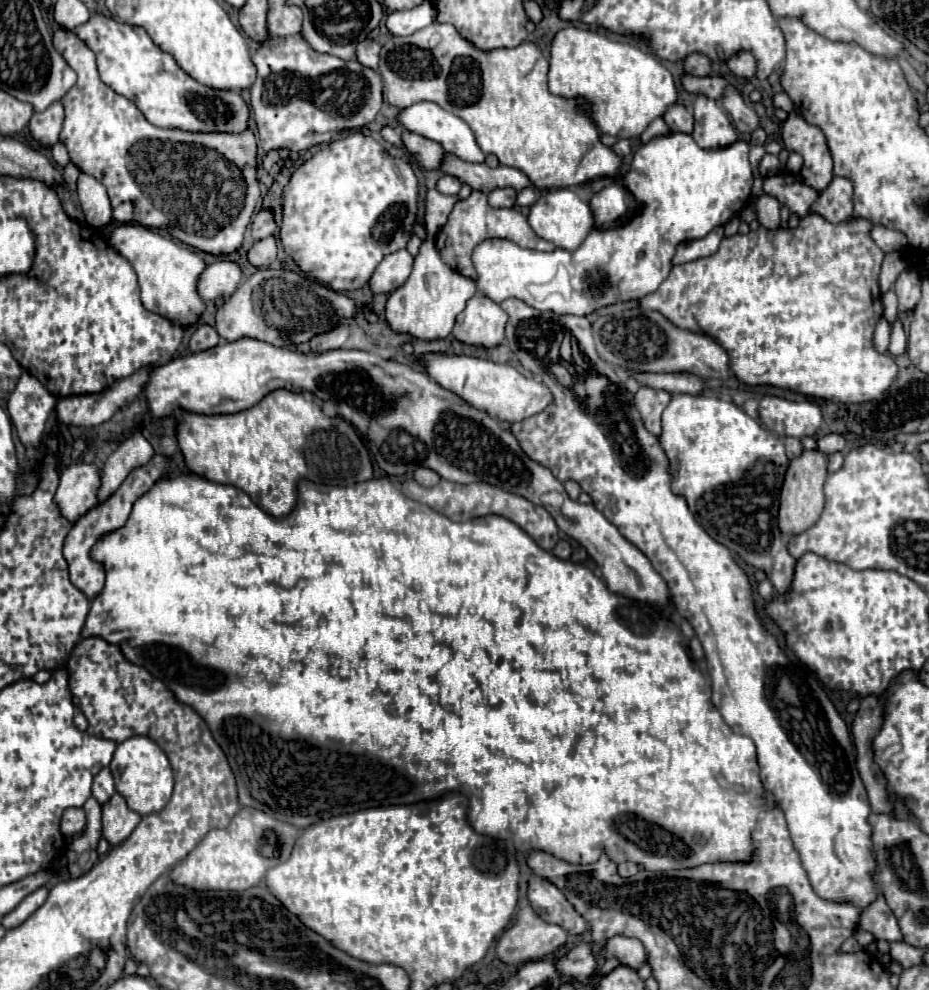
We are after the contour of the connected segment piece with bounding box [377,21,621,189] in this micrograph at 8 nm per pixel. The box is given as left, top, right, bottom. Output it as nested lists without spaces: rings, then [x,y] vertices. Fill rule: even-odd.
[[[433,21],[425,29],[407,35],[407,37],[391,37],[379,55],[379,75],[385,81],[385,95],[391,105],[405,109],[417,101],[433,101],[445,111],[461,117],[473,131],[477,145],[483,153],[497,155],[499,163],[513,165],[527,173],[527,177],[537,185],[537,189],[559,189],[559,187],[575,187],[591,181],[593,177],[601,177],[601,173],[619,173],[621,157],[617,157],[609,147],[599,141],[599,131],[589,119],[587,113],[577,109],[575,99],[563,99],[551,95],[547,89],[547,71],[549,63],[535,47],[535,43],[521,43],[517,47],[517,67],[505,57],[505,53],[485,53],[475,49],[467,39],[463,39],[453,25],[443,25]],[[451,99],[457,109],[451,109]]]

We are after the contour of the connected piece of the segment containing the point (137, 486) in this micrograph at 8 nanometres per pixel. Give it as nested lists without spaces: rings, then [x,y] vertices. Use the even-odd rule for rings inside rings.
[[[153,455],[147,465],[131,471],[129,477],[123,481],[123,485],[121,485],[107,501],[103,501],[103,503],[99,503],[95,509],[91,509],[91,511],[89,511],[85,517],[81,517],[81,519],[71,527],[71,531],[67,533],[65,545],[63,545],[63,557],[65,557],[67,565],[69,565],[69,577],[71,577],[71,581],[73,581],[73,585],[77,585],[89,599],[95,599],[97,593],[101,593],[103,583],[105,583],[105,571],[103,571],[103,567],[89,557],[91,547],[93,547],[93,545],[97,543],[97,539],[101,539],[105,533],[123,527],[125,521],[127,521],[127,517],[129,517],[129,513],[131,513],[133,503],[135,503],[143,493],[147,493],[147,491],[153,487],[153,483],[155,483],[157,479],[161,479],[167,471],[169,471],[167,461],[165,461],[161,455]]]

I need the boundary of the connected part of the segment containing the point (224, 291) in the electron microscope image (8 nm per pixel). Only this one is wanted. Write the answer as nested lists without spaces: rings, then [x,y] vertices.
[[[217,261],[203,269],[197,281],[197,293],[203,301],[215,301],[219,297],[227,299],[241,285],[241,269],[233,261]]]

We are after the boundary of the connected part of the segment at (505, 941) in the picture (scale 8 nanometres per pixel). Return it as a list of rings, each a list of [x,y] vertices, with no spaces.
[[[523,907],[517,913],[517,921],[499,937],[495,951],[501,961],[519,965],[551,955],[565,939],[567,933],[559,925],[549,925],[531,907]]]

